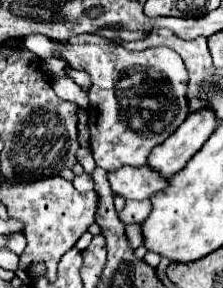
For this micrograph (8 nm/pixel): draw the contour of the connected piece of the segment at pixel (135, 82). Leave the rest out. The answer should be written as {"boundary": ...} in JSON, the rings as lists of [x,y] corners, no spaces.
{"boundary":[[[29,35],[25,37],[25,47],[41,59],[51,55],[61,55],[73,69],[83,69],[91,75],[91,91],[89,91],[89,131],[91,131],[91,153],[97,167],[105,171],[117,171],[125,165],[145,165],[153,147],[163,143],[189,115],[187,105],[187,69],[183,59],[169,47],[145,49],[139,53],[127,51],[113,39],[105,39],[101,35],[77,35],[67,41],[51,41],[45,35]]]}

